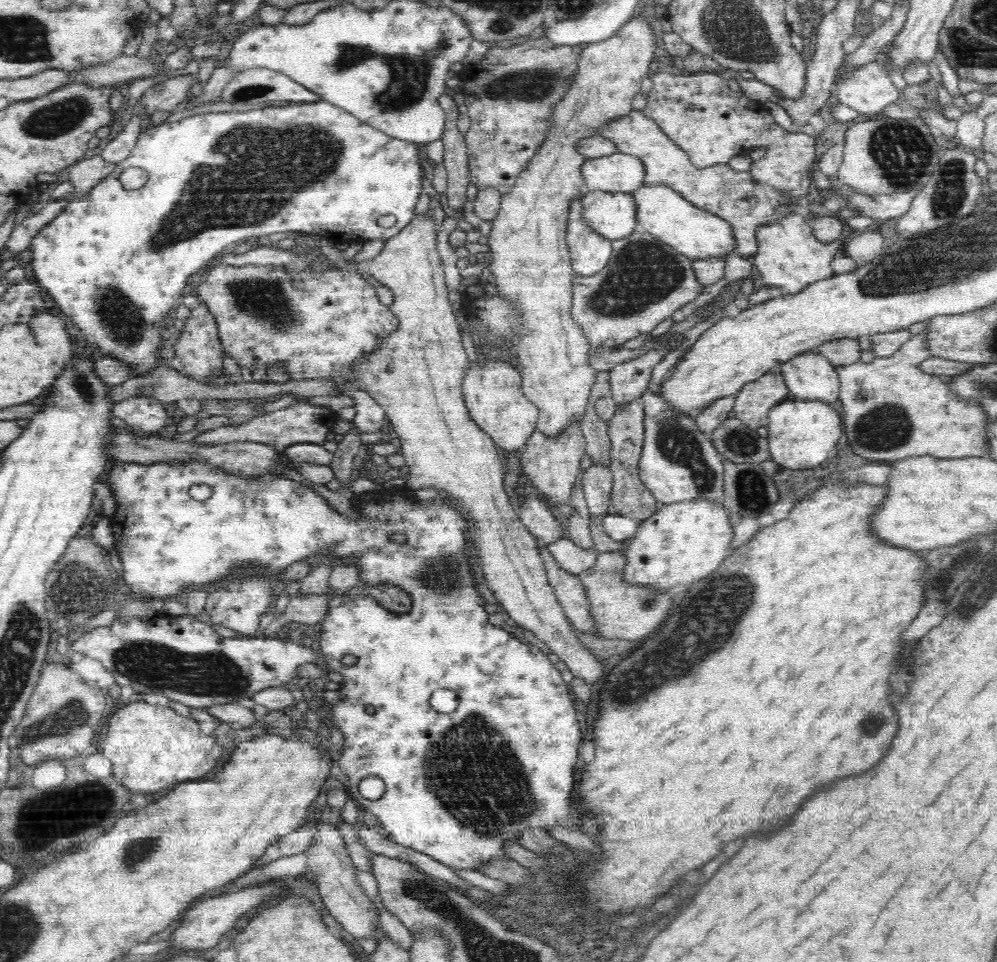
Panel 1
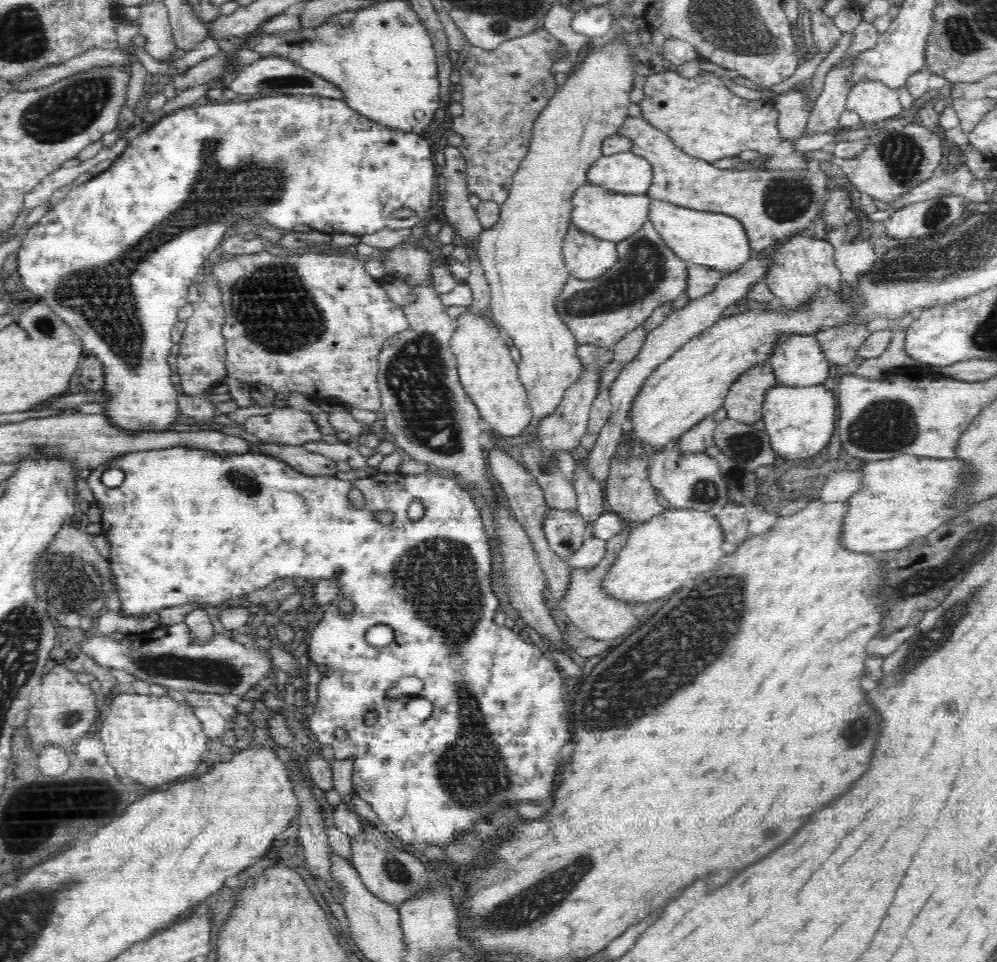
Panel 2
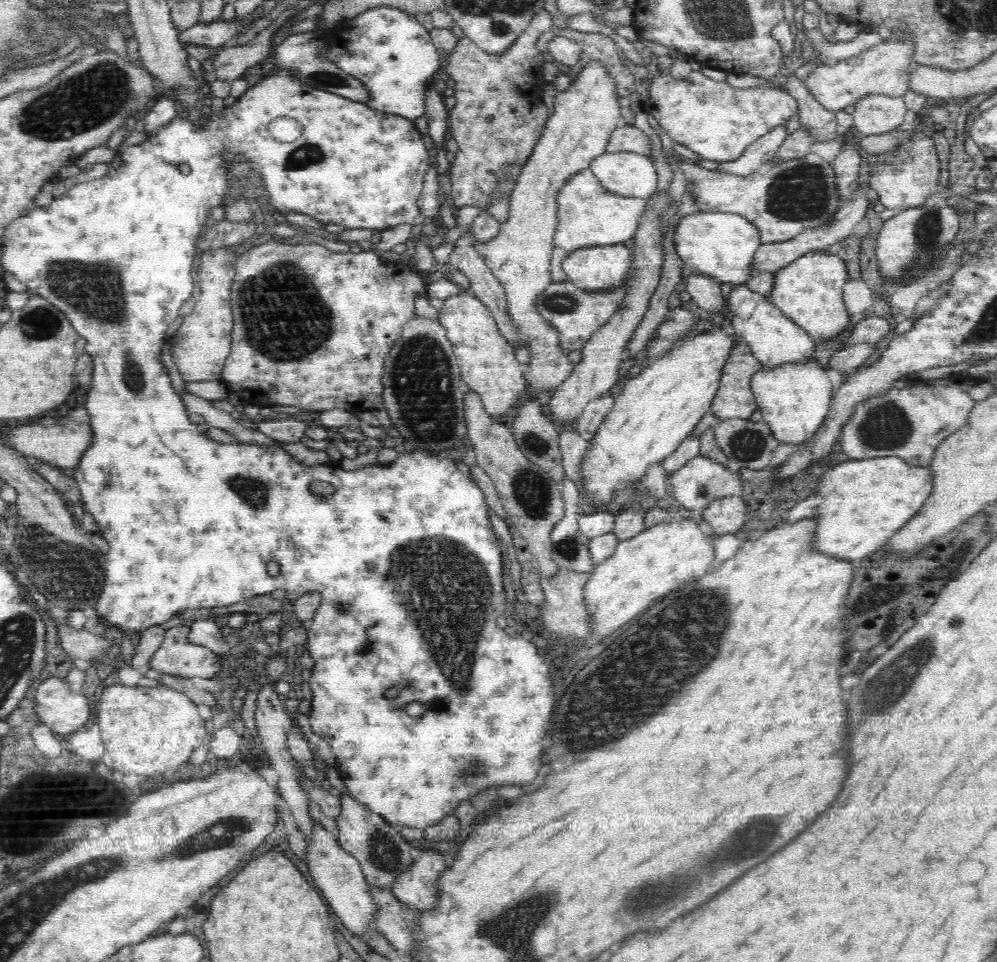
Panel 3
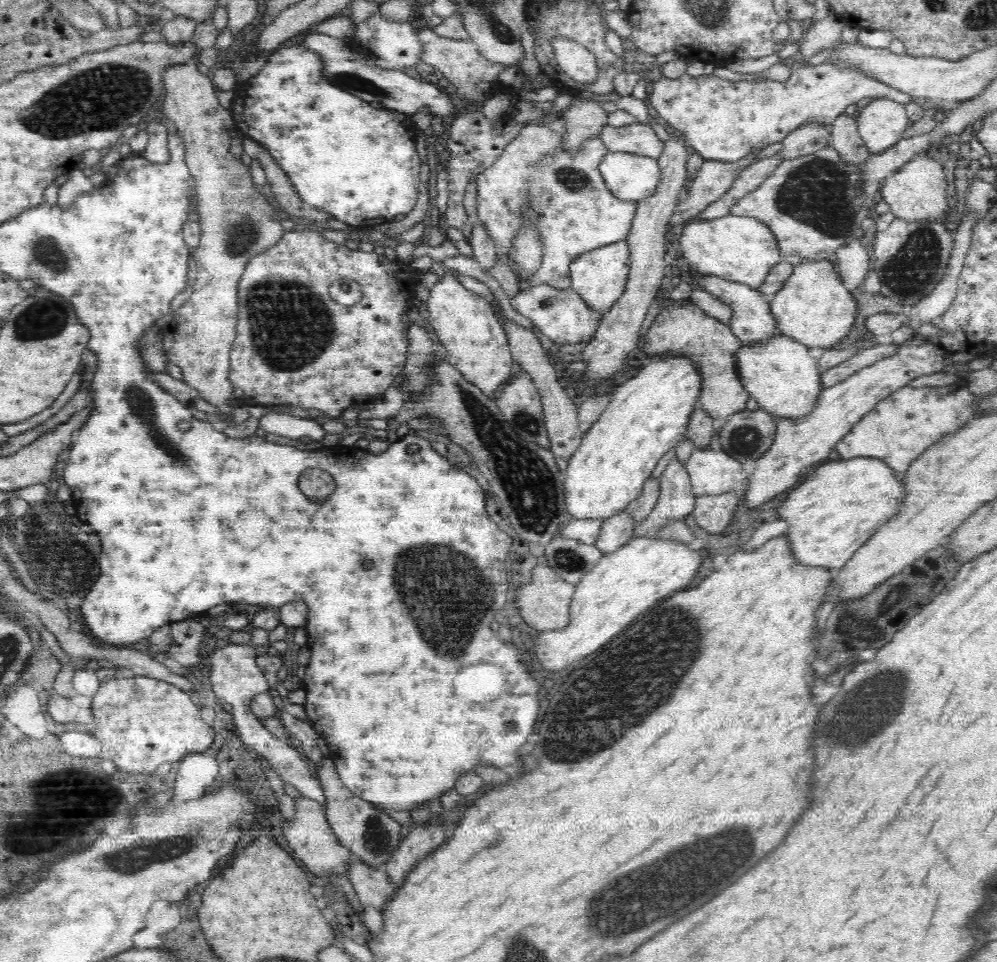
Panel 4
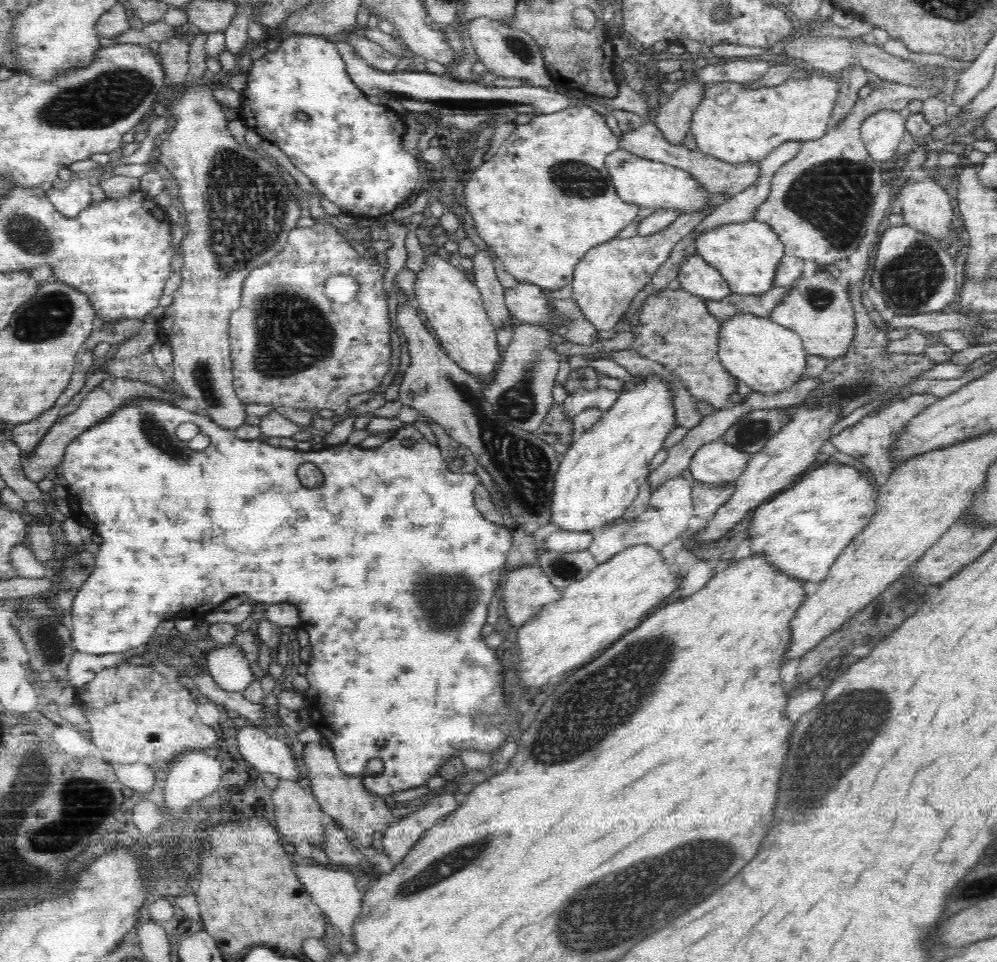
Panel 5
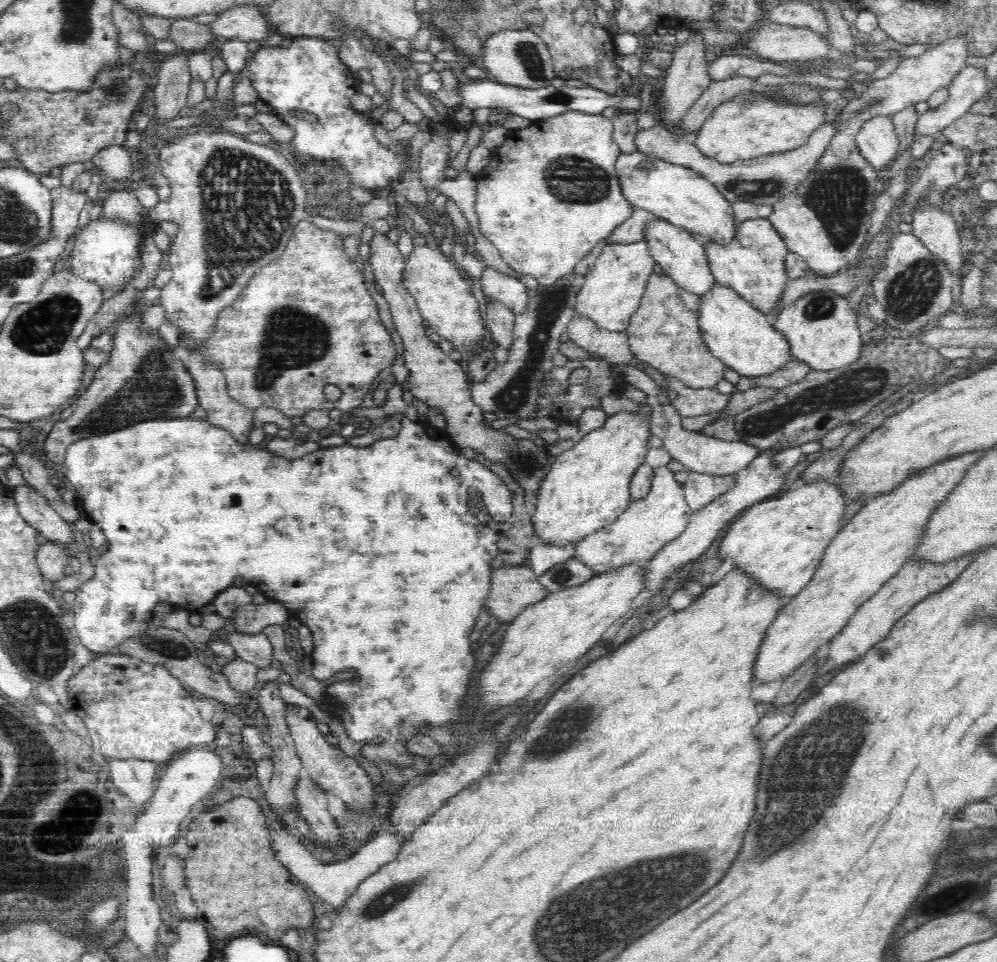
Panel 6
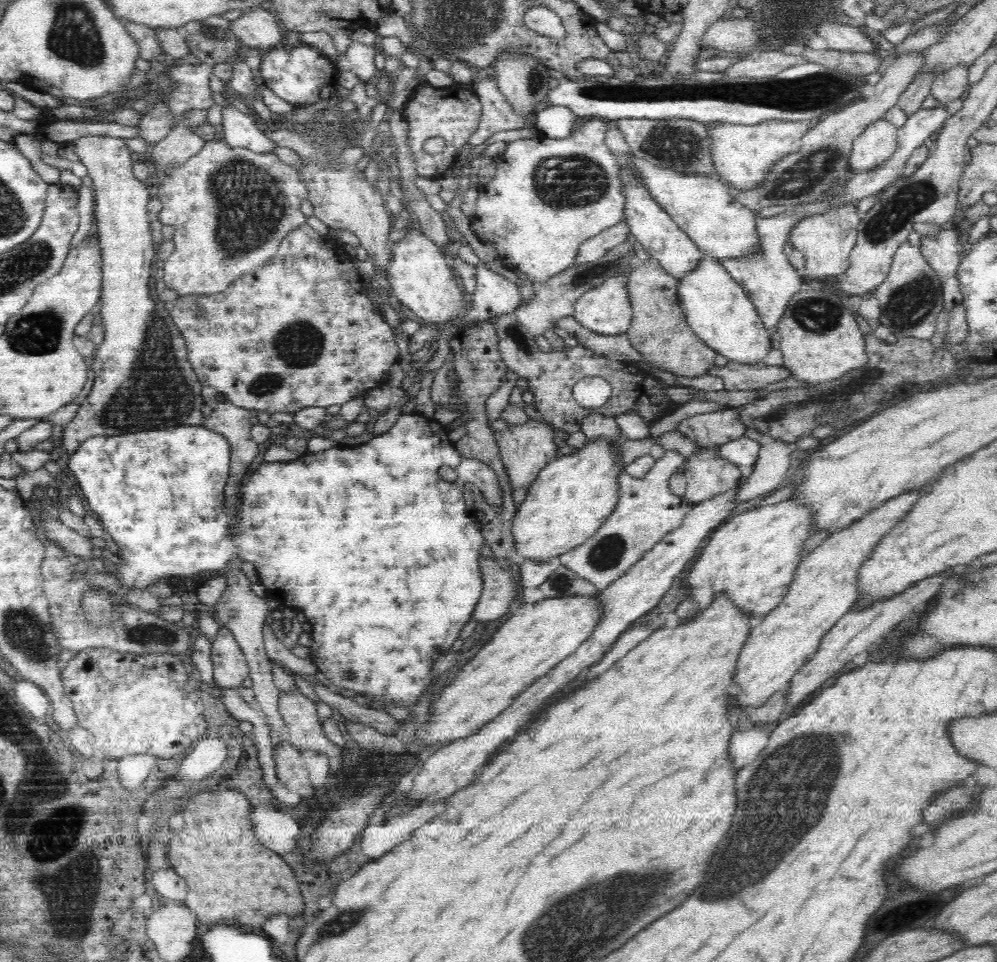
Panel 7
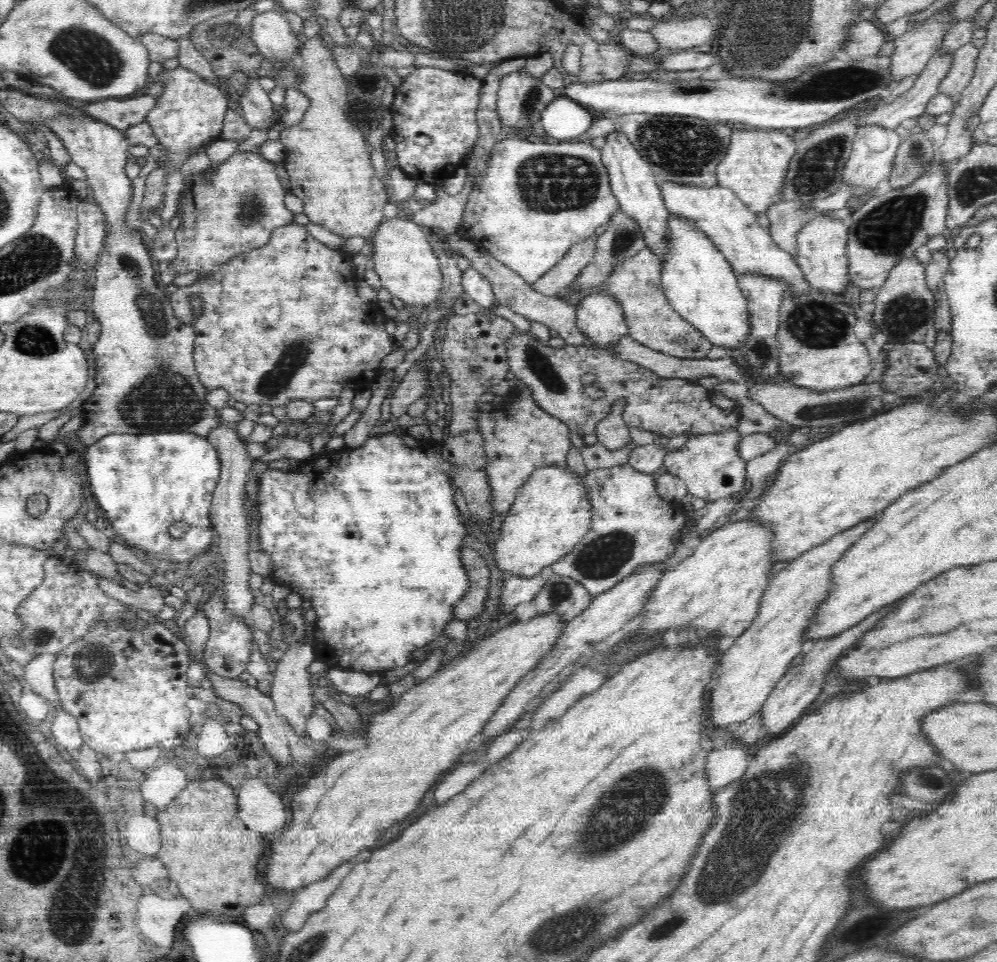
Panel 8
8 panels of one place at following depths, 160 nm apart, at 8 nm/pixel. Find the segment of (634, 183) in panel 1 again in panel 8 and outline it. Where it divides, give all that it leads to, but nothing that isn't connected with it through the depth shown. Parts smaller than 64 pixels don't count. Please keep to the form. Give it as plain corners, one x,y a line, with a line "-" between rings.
663,182
660,183
660,191
669,214
695,222
695,226
707,234
716,249
724,254
734,274
754,273
784,280
784,284
788,285
784,299
809,291
810,284
797,260
775,244
769,229
760,226
756,221
757,214
753,213
732,190
719,186
699,188
690,184

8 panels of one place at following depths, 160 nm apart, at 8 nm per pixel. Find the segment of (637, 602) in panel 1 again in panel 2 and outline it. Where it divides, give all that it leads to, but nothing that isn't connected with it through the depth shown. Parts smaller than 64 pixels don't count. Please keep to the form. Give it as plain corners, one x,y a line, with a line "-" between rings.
626,523
624,530
620,530
620,534
613,536
606,543
606,552
603,559
592,568
580,569
574,568
570,572
570,580
567,594
560,600
562,610
568,614
568,618
572,620
572,624
585,634
596,640
612,640
618,638
622,634
626,634
628,630
632,630
634,626
638,626
644,620
643,606
632,606
628,602
620,602
614,598
610,598
605,594
605,590
601,589
601,579
608,574
609,567
612,566
620,548
625,545
632,526

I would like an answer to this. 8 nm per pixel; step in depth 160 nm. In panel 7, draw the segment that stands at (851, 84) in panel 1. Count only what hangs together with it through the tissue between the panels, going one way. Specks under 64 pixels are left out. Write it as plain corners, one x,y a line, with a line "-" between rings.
885,119
872,122
853,142
849,168
864,174
882,165
896,151
899,129

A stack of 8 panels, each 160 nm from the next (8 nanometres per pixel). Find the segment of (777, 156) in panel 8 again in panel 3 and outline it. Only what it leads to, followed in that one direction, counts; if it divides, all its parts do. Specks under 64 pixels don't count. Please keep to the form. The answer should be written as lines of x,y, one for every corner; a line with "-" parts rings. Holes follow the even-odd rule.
895,34
891,39
884,39
879,45
864,52
838,61
834,64
816,67
805,80
804,85
825,110
838,112
850,110
856,101
869,94
902,97
909,89
912,60
912,41
-
692,71
686,78
659,75
648,81
648,98
643,102
645,112
652,116
666,131
674,143
678,143
700,155
702,159
728,162
739,158
744,150
758,138
768,134
776,126
784,126
790,118
799,114
797,100
788,91
770,87
736,89
726,81
714,81
701,71

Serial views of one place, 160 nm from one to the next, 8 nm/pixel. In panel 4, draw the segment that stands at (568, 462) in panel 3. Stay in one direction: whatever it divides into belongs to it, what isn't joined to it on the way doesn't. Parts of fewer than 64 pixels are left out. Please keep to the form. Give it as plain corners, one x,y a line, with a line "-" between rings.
504,314
501,317
498,315
497,318
501,322
501,327
507,336
513,362
517,362
521,368
528,371
541,395
545,425
550,437
551,446
549,448
555,456
562,456
568,461
569,458
572,458
572,454
576,452
576,448
580,446
583,438
583,432
579,429
577,407
566,393
565,388
562,388
558,383
556,370
550,364
550,357
547,357
546,351
542,348
537,335
531,329
526,329
508,319

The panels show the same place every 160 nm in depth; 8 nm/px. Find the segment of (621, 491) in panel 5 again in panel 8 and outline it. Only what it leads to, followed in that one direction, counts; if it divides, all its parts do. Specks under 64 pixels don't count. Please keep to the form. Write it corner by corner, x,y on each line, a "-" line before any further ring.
548,465
536,469
530,478
520,487
507,516
503,520
500,536
496,545
496,564
504,572
512,575
531,577
543,568
554,564
559,558
568,554
581,538
588,532
592,522
592,511
589,508
588,497
584,492
584,481
571,469
560,469
556,465

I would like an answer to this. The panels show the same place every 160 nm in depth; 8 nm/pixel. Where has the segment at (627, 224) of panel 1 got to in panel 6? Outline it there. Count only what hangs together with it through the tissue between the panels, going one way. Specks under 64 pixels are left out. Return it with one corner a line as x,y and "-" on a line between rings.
568,111
511,131
476,178
476,214
480,232
498,249
510,268
550,286
590,254
601,238
620,226
636,209
623,195
615,161
621,151
613,140
611,119
602,114

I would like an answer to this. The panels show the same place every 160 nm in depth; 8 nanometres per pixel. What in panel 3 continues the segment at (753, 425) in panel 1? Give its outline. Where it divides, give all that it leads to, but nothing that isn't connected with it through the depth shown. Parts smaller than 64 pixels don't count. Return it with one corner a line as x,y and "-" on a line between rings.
737,337
736,346
732,346
732,352
724,362
724,368
720,374
720,387
710,406
709,412
714,414
718,421
734,418
749,419
756,412
757,404
750,382
752,382
752,374
756,374
762,366
763,364
754,356
749,346

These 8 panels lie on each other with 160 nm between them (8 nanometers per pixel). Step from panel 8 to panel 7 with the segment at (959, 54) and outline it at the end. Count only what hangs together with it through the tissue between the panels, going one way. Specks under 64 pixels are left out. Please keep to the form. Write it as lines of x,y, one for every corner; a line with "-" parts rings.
954,66
948,72
936,76
932,83
930,95
936,97
940,102
947,103
962,99
969,88
968,66

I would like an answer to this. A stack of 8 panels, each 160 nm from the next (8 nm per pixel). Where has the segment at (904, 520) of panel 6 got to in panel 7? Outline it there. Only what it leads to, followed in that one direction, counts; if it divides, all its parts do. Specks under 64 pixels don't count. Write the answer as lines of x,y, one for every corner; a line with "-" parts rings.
930,484
891,498
867,512
859,521
831,534
822,544
810,551
796,566
786,596
778,607
766,615
764,621
752,629
736,660
736,684
744,696
738,696
740,708
760,706
775,692
785,691
794,674
818,650
820,640
842,616
852,608
861,594
856,572
861,563
872,554
872,548
912,510
916,500

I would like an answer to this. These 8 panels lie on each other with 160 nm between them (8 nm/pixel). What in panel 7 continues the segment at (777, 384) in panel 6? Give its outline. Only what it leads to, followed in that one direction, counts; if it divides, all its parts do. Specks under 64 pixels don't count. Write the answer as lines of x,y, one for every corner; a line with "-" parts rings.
729,361
726,366
712,366
708,374
719,376
724,381
726,390
754,391
767,384
786,380
791,377
790,370
784,366
756,364
740,364

